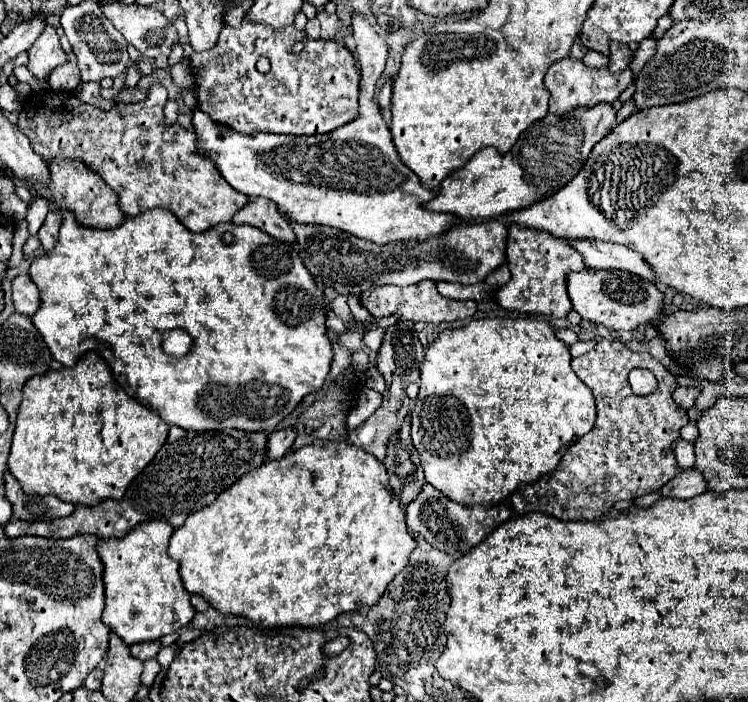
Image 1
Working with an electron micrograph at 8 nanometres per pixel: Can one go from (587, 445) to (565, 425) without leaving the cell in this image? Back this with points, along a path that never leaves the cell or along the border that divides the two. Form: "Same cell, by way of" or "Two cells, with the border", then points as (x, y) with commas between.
Two cells, with the border (555, 470), (562, 456), (568, 451), (568, 448), (594, 428), (597, 420), (595, 399)

